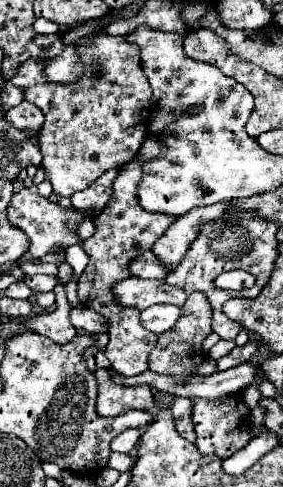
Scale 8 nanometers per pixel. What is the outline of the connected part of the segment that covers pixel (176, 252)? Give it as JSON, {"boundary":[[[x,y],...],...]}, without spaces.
{"boundary":[[[226,202],[206,206],[206,208],[196,208],[196,210],[188,212],[186,216],[180,216],[178,220],[174,220],[174,224],[168,226],[164,236],[160,236],[160,240],[152,246],[152,252],[166,266],[168,272],[178,268],[180,260],[184,258],[190,244],[194,242],[200,224],[222,218],[224,210],[226,210]]]}

